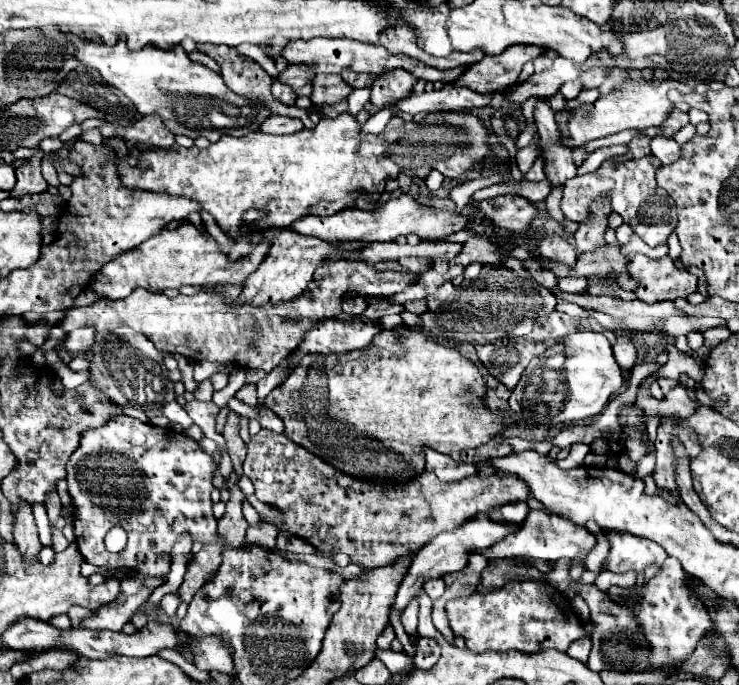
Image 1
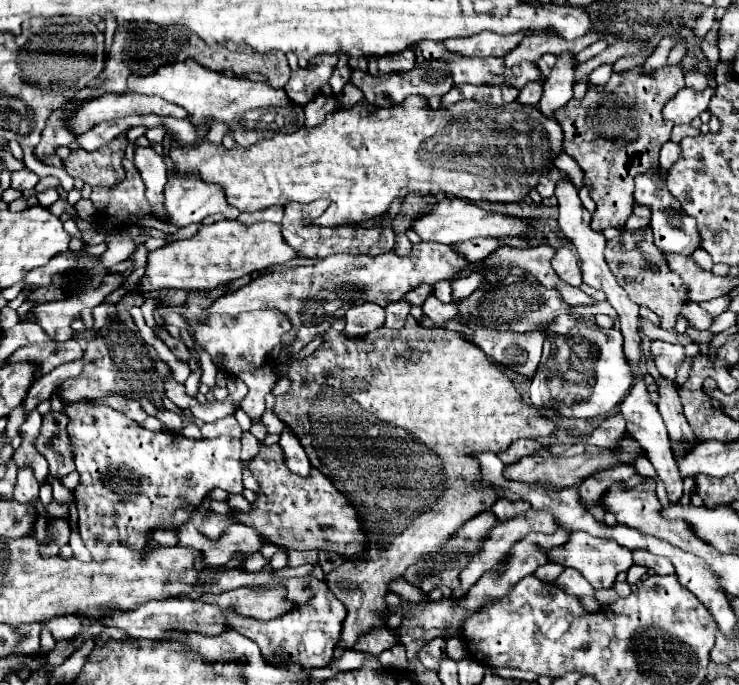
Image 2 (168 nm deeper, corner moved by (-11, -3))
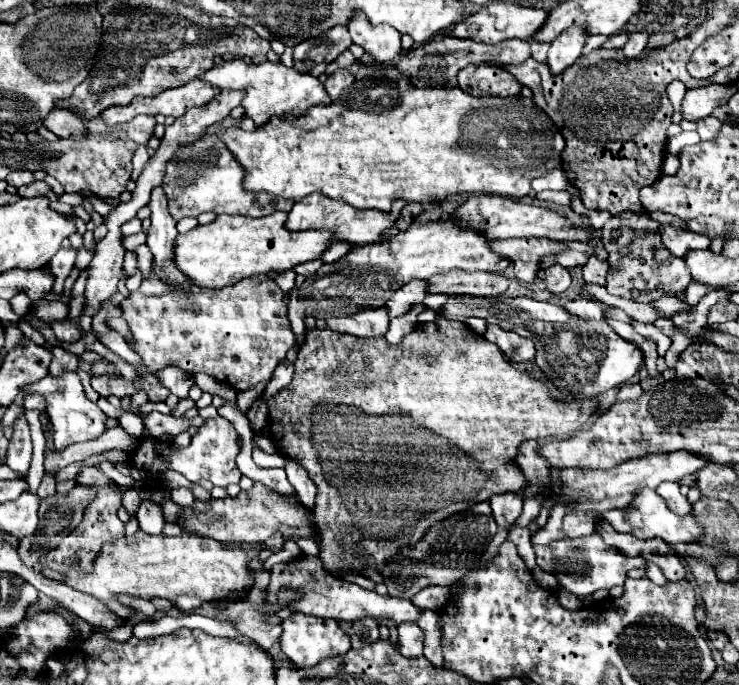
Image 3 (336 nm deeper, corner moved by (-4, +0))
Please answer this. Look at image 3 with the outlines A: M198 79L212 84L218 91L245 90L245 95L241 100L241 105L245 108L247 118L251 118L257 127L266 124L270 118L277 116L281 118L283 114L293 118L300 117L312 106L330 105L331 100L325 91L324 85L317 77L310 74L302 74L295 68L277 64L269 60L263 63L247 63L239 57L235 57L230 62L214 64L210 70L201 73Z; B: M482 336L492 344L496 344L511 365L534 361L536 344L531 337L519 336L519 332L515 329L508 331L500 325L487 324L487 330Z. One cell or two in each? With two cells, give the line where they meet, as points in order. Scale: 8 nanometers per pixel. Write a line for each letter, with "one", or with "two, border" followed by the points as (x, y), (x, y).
A: one
B: one

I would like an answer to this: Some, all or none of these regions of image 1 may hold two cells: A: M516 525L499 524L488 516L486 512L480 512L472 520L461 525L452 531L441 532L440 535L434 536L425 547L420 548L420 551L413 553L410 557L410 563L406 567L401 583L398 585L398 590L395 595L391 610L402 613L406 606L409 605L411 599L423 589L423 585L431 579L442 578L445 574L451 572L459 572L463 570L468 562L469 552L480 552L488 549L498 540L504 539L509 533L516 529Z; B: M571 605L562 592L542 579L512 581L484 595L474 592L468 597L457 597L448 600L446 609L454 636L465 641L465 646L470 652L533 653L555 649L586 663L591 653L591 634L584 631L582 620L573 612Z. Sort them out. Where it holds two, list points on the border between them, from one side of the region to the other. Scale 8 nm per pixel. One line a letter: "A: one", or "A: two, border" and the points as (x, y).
A: one
B: two, border (586, 632), (575, 640), (566, 651)

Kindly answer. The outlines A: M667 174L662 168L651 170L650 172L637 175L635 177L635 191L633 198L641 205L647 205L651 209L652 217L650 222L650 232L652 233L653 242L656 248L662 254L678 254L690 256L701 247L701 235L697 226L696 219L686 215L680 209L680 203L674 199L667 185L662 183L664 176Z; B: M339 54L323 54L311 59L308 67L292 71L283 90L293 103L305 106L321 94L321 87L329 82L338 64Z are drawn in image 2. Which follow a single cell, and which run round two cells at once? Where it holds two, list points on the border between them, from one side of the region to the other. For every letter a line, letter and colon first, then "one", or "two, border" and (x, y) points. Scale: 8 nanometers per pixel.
A: one
B: one

